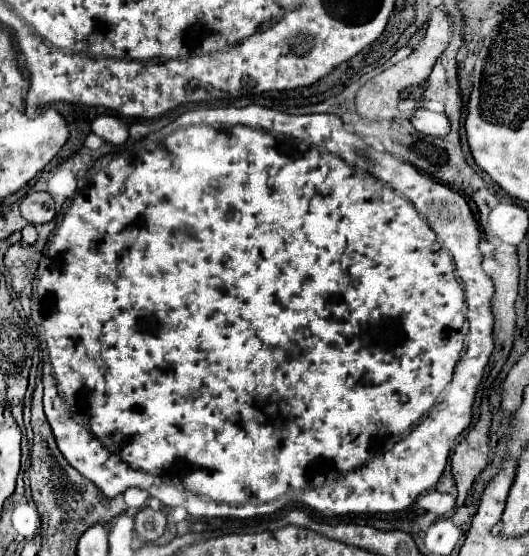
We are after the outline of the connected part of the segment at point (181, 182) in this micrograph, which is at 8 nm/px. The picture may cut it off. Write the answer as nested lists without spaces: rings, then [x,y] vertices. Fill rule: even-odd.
[[[262,105],[187,111],[161,131],[150,133],[136,142],[132,151],[104,155],[90,169],[89,174],[91,176],[86,188],[74,195],[70,207],[66,209],[62,225],[54,233],[42,265],[38,267],[34,280],[37,283],[33,282],[33,293],[37,293],[36,289],[40,285],[40,291],[52,299],[40,301],[40,315],[44,319],[38,332],[43,409],[62,455],[76,471],[90,479],[106,497],[116,497],[130,487],[138,487],[148,491],[150,497],[160,499],[166,507],[182,505],[192,517],[240,519],[270,515],[288,503],[304,503],[320,513],[334,515],[394,513],[408,509],[420,493],[432,489],[438,483],[448,463],[454,439],[462,435],[464,429],[472,423],[472,403],[476,389],[494,351],[494,315],[490,307],[494,285],[482,269],[482,253],[478,251],[480,227],[460,193],[418,173],[418,169],[414,169],[410,163],[396,161],[390,153],[380,153],[370,145],[364,145],[360,135],[344,129],[344,123],[338,115],[290,115],[278,109],[266,109]],[[444,388],[446,396],[434,405],[436,397]],[[386,439],[392,439],[396,445],[392,449],[380,451]],[[250,495],[262,501],[262,505],[248,503]]]

